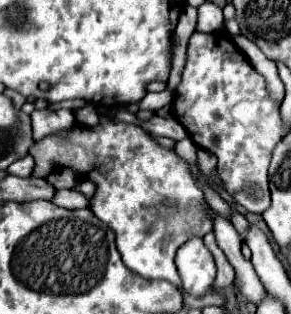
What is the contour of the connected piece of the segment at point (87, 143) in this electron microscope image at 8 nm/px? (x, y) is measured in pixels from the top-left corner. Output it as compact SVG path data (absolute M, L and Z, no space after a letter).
M100 121L94 127L70 129L66 137L46 137L46 141L34 143L30 155L36 161L32 177L48 177L54 169L68 167L96 185L96 193L90 199L90 211L104 221L116 233L116 247L122 255L124 265L146 277L146 279L166 279L174 285L180 285L180 277L174 265L174 255L182 243L190 237L204 237L214 231L214 211L208 207L202 191L204 185L212 185L210 179L198 169L198 177L192 171L192 165L176 155L174 149L162 147L152 135L144 133L136 125L122 121Z

